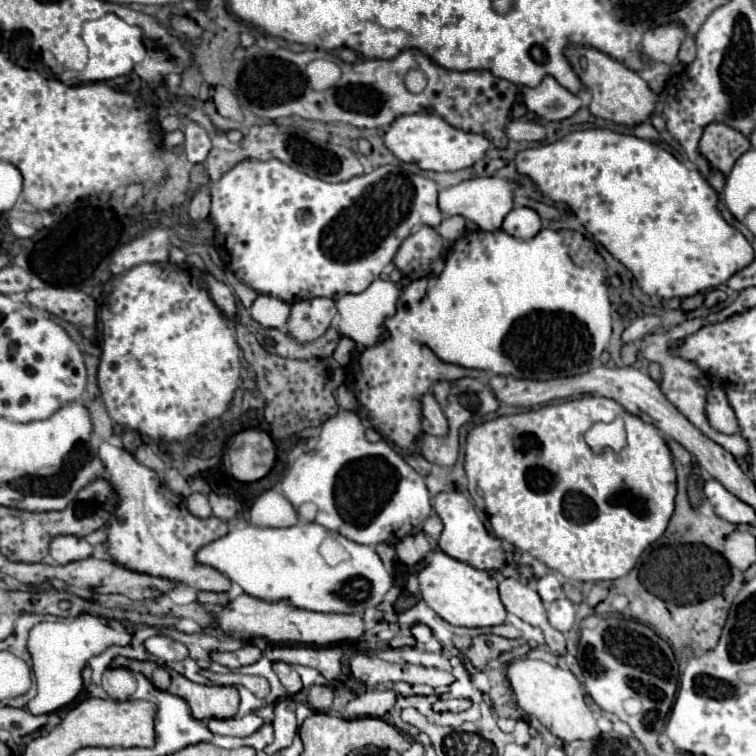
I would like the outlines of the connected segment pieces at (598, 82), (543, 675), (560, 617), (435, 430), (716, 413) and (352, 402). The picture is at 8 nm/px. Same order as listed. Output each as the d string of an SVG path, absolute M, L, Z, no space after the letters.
M568 47L566 57L570 59L570 63L572 63L574 71L578 73L578 77L582 79L582 83L592 93L592 101L590 101L592 115L612 121L612 123L640 125L656 113L658 95L648 87L646 81L640 79L638 73L624 67L620 61L616 61L596 49L590 49L590 47Z
M516 659L508 665L506 671L518 705L528 715L536 717L552 735L556 735L562 741L576 741L576 739L592 741L600 737L596 717L586 705L582 685L572 671L552 667L544 661L534 661L534 659Z
M560 597L548 605L548 621L562 633L568 633L572 629L574 617L576 617L576 605L566 597Z
M428 391L420 401L422 401L422 429L424 429L424 433L438 435L438 437L448 435L448 419L442 413L434 393Z
M714 387L708 393L708 403L706 403L706 415L710 425L726 435L734 435L740 433L740 425L738 419L734 415L734 409L728 403L728 397L724 393L722 387Z
M340 387L336 391L336 399L338 399L338 405L342 409L350 409L350 411L356 411L358 413L358 403L356 403L356 397L346 389L346 387Z

